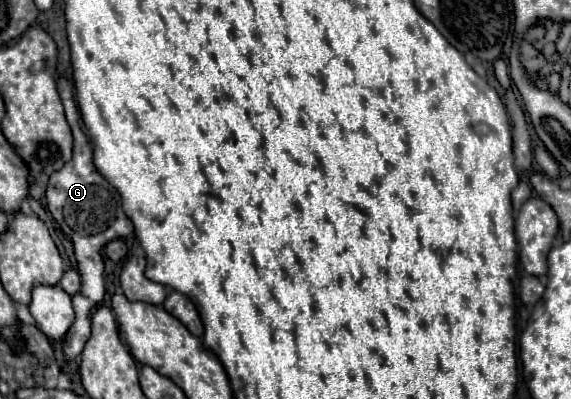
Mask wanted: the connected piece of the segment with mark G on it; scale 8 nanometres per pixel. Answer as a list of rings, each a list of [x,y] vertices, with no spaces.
[[[57,76],[57,90],[61,96],[61,102],[65,106],[65,118],[73,130],[73,158],[71,162],[67,162],[59,172],[55,172],[49,178],[47,184],[47,208],[53,214],[53,218],[59,222],[61,230],[71,238],[73,246],[75,246],[75,258],[77,258],[77,270],[81,274],[81,290],[79,294],[73,294],[73,310],[75,310],[75,322],[65,338],[63,344],[63,352],[67,358],[67,364],[73,362],[89,334],[91,334],[91,324],[89,324],[89,316],[93,312],[93,308],[97,308],[97,304],[103,300],[105,294],[105,286],[103,286],[103,258],[101,258],[101,248],[105,246],[105,242],[115,240],[115,238],[125,238],[133,232],[133,224],[131,220],[125,216],[123,208],[121,208],[121,196],[119,192],[99,174],[99,170],[93,164],[93,148],[89,138],[83,134],[81,124],[79,124],[79,110],[75,106],[73,100],[73,86],[65,76]]]

